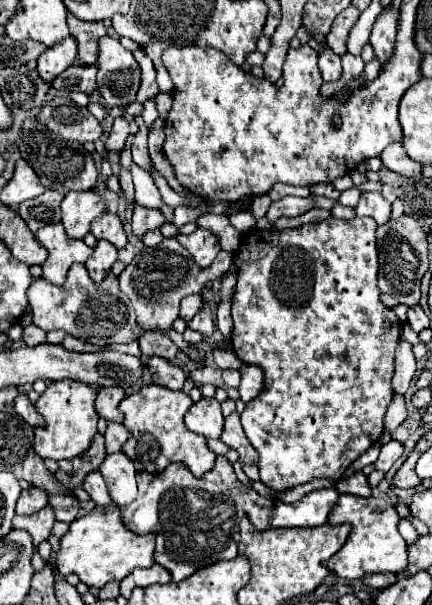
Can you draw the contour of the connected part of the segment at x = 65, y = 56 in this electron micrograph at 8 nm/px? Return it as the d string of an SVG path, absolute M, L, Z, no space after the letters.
M68 36L60 44L48 48L44 54L38 58L38 74L44 82L52 82L60 72L70 68L76 60L76 40Z

